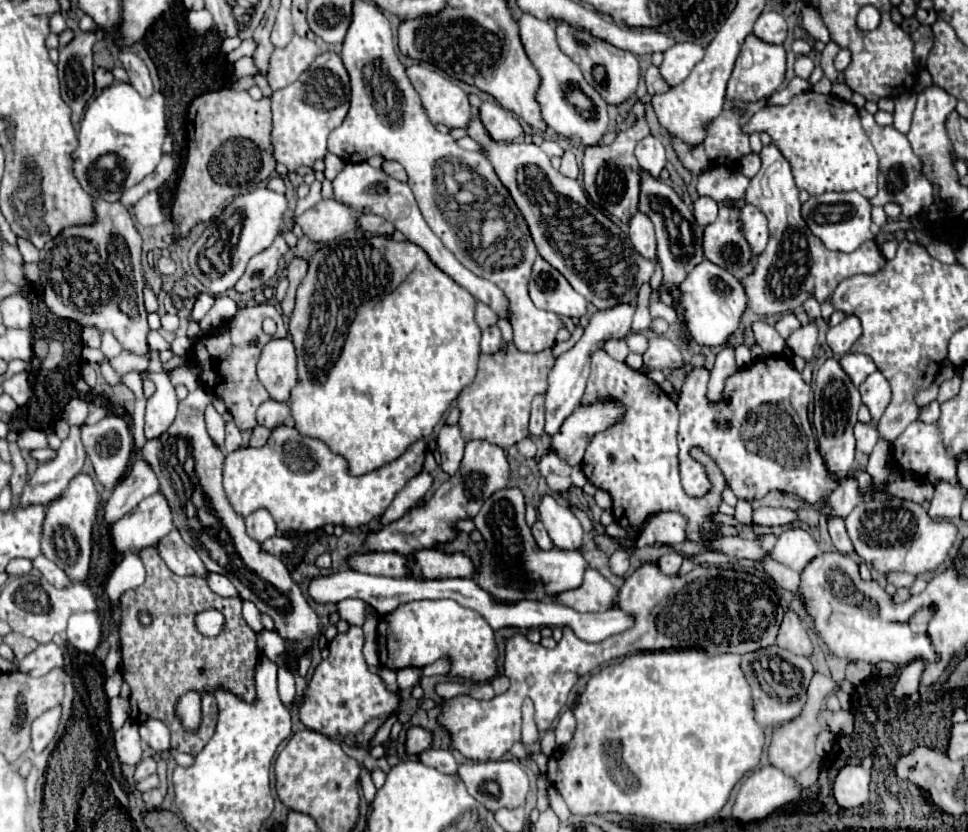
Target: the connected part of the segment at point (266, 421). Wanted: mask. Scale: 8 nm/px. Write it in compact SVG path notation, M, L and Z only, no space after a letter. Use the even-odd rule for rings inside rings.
M266 400L258 412L256 412L256 418L258 418L258 424L266 426L266 428L276 428L276 426L282 426L286 424L286 420L290 418L290 408L286 402L276 402L276 400Z

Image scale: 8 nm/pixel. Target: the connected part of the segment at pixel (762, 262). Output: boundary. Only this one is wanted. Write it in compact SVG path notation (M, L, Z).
M774 144L764 146L760 152L762 168L750 180L746 190L746 202L760 208L768 218L770 244L758 256L758 266L754 274L744 280L750 308L760 316L780 316L796 310L804 304L808 296L814 296L818 302L830 300L834 288L850 276L856 274L874 274L884 266L884 256L880 246L874 240L864 242L858 250L844 254L828 250L808 228L800 216L798 188L792 178L788 160L776 150Z

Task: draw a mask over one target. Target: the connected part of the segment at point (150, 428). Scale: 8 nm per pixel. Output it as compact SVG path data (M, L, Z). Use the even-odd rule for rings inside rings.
M142 372L142 378L148 378L156 384L156 394L148 398L146 406L146 438L158 438L176 418L178 400L170 378L164 372Z

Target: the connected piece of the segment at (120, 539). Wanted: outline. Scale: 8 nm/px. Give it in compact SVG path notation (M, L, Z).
M156 492L148 498L144 498L132 512L128 512L124 518L120 518L118 522L112 524L114 546L118 552L140 550L140 548L160 542L160 538L164 538L172 528L174 528L174 522L172 522L172 510L168 510L168 500L164 498L164 494Z

